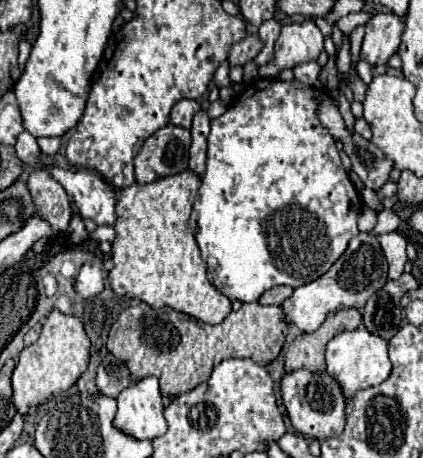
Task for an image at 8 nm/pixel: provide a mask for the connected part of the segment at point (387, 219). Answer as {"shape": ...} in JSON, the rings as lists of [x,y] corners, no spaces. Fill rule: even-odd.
{"shape":[[[384,209],[378,214],[378,221],[370,234],[377,236],[379,234],[395,231],[401,222],[402,219],[392,210]]]}

